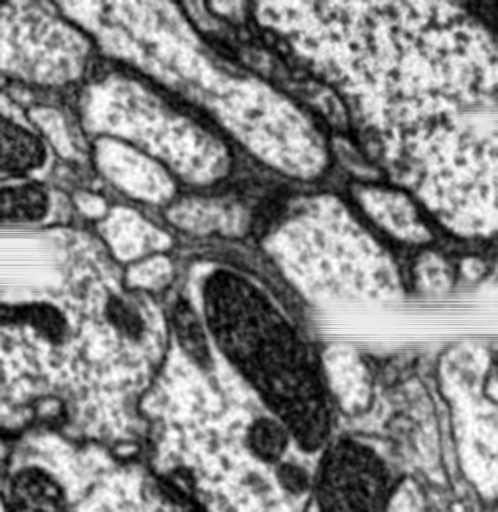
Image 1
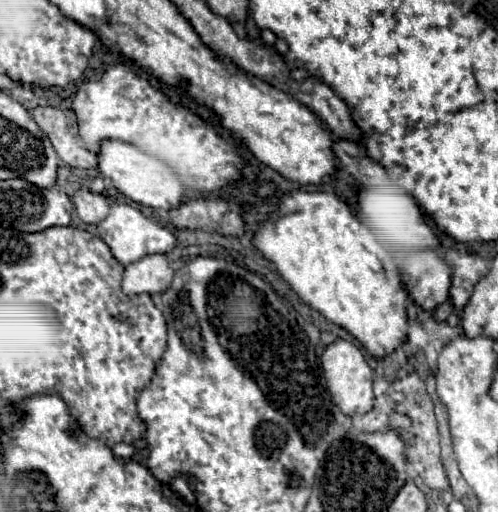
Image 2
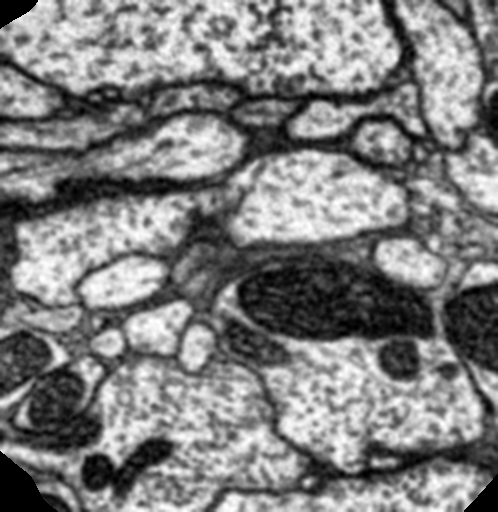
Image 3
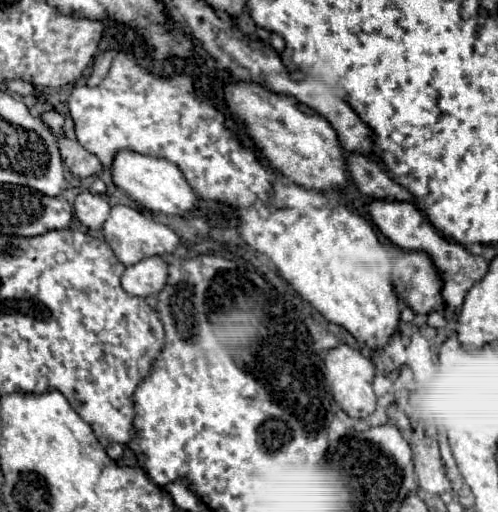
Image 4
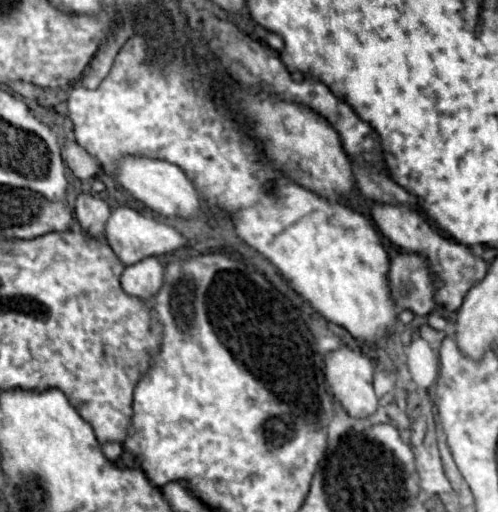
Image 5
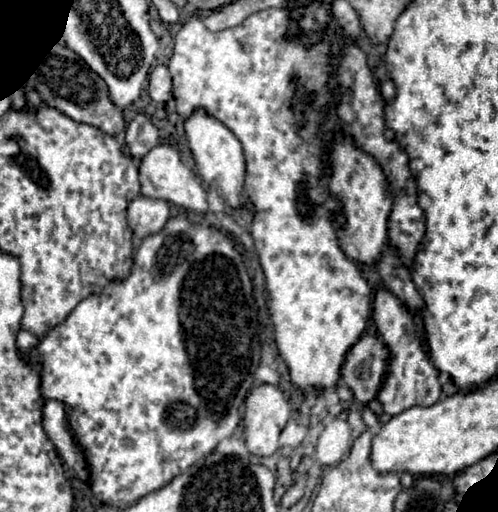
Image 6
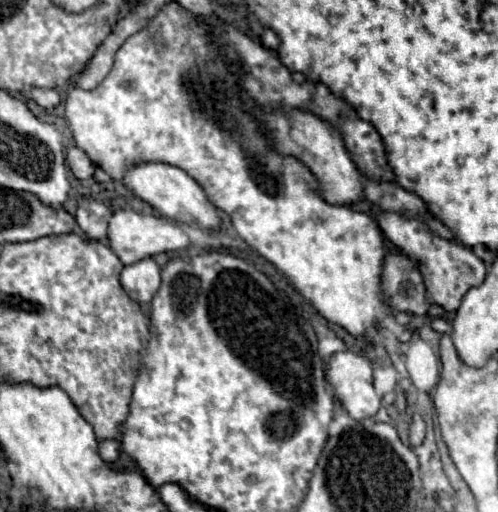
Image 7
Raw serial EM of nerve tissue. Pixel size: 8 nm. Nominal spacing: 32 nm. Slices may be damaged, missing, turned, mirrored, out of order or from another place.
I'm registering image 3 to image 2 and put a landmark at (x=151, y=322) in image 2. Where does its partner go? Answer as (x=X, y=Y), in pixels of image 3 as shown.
(x=234, y=373)

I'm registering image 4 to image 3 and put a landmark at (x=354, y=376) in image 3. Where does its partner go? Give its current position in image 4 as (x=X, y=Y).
(x=229, y=414)

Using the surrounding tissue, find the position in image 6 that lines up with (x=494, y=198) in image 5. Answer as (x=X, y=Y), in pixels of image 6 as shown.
(x=485, y=344)

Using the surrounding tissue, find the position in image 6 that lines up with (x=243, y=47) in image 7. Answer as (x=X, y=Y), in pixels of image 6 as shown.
(x=360, y=79)

